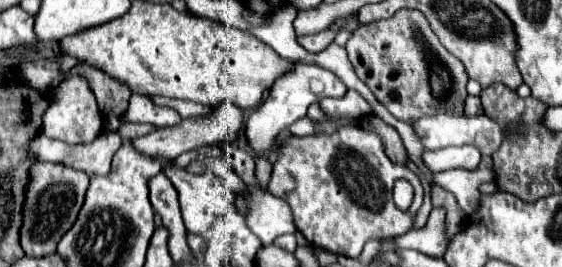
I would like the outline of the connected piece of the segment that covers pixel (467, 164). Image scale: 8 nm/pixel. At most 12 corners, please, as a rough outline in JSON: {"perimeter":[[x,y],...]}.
{"perimeter":[[474,146],[424,152],[432,172],[474,170],[480,152]]}

